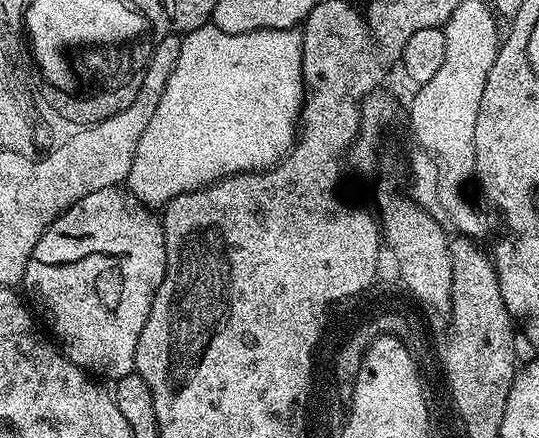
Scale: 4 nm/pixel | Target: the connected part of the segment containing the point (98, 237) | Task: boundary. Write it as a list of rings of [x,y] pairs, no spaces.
[[[123,185],[111,186],[110,188],[98,188],[98,192],[90,192],[82,200],[78,200],[68,210],[63,210],[48,227],[44,234],[34,244],[34,252],[30,260],[26,260],[24,277],[22,279],[23,293],[28,293],[27,301],[34,307],[35,313],[42,319],[43,325],[48,325],[47,333],[54,339],[60,353],[74,363],[79,370],[95,376],[97,379],[109,378],[115,380],[133,373],[136,368],[136,349],[138,348],[138,336],[142,336],[142,328],[146,328],[146,320],[150,316],[150,308],[154,304],[154,296],[158,292],[158,284],[162,284],[162,276],[166,272],[166,244],[164,243],[164,223],[159,217],[156,218],[151,209],[143,206],[132,195],[132,191]]]

